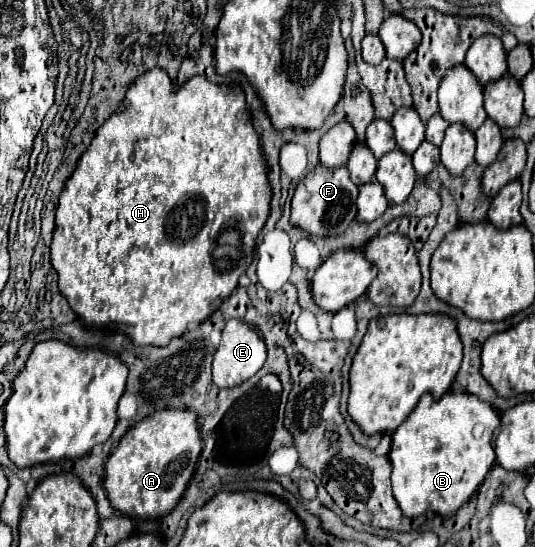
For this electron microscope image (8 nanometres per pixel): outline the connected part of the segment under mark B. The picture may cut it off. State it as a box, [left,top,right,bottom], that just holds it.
[389,391,501,517]

